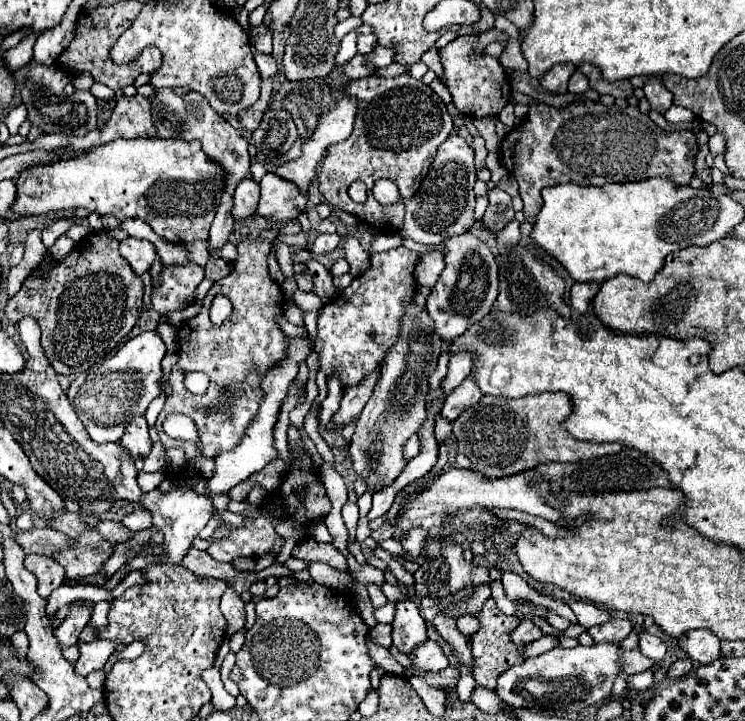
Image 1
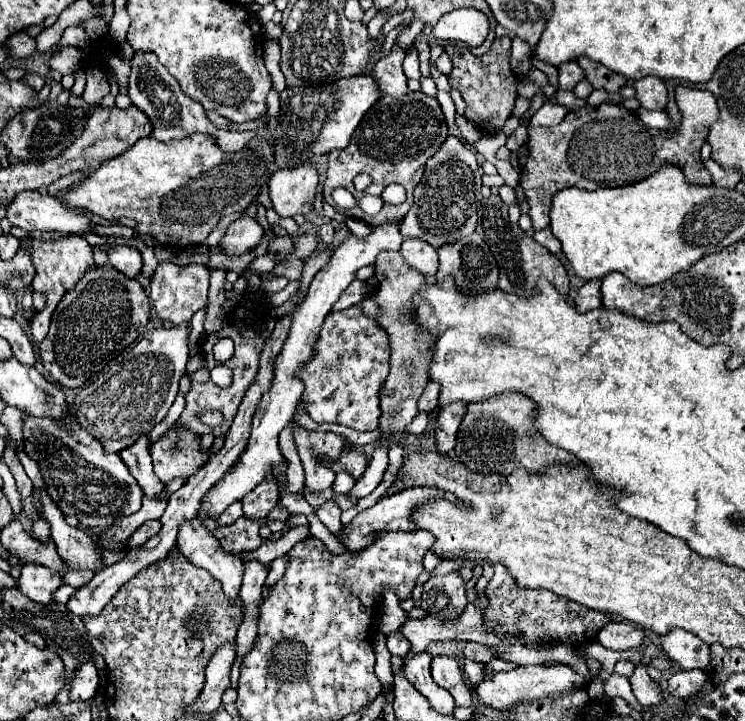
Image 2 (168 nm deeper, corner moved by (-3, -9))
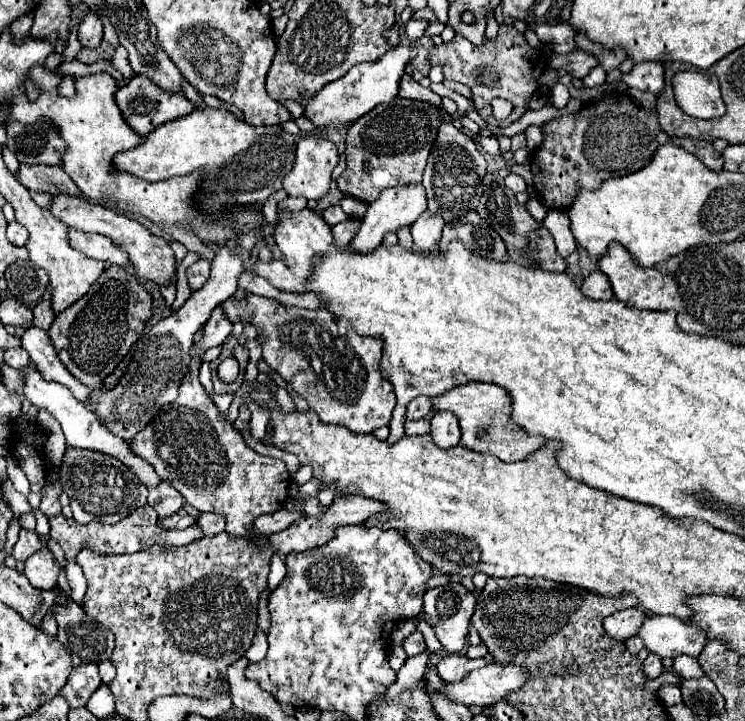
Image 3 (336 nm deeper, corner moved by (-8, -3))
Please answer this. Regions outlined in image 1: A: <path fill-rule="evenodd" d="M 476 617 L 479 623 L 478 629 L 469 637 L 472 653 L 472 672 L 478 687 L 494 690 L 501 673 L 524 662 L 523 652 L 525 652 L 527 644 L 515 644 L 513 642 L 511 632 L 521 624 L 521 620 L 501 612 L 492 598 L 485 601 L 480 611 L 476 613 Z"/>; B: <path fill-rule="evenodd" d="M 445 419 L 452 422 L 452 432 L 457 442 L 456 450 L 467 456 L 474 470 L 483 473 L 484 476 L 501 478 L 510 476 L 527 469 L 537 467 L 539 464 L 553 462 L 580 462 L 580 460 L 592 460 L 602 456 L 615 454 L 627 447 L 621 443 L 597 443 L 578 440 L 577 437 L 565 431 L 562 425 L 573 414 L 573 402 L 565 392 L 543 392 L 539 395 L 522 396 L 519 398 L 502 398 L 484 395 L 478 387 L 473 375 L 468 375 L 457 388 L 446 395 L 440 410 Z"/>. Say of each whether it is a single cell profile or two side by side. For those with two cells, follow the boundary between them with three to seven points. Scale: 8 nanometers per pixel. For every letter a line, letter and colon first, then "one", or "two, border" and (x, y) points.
A: one
B: two, border (484, 395), (477, 403), (467, 407), (452, 423)

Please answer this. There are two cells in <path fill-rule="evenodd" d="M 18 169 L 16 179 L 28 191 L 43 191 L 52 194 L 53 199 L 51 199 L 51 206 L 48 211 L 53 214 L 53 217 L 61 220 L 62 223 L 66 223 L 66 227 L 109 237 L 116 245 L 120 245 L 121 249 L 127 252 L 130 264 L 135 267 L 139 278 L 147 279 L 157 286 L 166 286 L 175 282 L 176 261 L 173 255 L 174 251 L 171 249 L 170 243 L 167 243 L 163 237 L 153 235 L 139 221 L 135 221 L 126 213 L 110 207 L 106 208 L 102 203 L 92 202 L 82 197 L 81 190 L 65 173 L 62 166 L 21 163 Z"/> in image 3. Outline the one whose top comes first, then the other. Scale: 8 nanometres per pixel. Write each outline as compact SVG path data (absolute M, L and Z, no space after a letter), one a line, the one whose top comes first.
M21 163L18 169L16 179L28 191L48 192L52 196L69 194L80 197L82 195L81 190L65 173L62 166Z
M60 194L52 198L48 211L53 214L53 217L61 220L62 223L66 223L66 227L70 227L70 229L109 237L116 245L120 245L121 249L127 252L130 264L135 267L139 278L147 279L157 286L166 286L175 282L176 261L173 255L174 251L171 249L170 243L167 243L163 237L153 235L139 221L135 221L126 213L116 209L106 208L102 203L92 202L82 196L74 197L69 194Z

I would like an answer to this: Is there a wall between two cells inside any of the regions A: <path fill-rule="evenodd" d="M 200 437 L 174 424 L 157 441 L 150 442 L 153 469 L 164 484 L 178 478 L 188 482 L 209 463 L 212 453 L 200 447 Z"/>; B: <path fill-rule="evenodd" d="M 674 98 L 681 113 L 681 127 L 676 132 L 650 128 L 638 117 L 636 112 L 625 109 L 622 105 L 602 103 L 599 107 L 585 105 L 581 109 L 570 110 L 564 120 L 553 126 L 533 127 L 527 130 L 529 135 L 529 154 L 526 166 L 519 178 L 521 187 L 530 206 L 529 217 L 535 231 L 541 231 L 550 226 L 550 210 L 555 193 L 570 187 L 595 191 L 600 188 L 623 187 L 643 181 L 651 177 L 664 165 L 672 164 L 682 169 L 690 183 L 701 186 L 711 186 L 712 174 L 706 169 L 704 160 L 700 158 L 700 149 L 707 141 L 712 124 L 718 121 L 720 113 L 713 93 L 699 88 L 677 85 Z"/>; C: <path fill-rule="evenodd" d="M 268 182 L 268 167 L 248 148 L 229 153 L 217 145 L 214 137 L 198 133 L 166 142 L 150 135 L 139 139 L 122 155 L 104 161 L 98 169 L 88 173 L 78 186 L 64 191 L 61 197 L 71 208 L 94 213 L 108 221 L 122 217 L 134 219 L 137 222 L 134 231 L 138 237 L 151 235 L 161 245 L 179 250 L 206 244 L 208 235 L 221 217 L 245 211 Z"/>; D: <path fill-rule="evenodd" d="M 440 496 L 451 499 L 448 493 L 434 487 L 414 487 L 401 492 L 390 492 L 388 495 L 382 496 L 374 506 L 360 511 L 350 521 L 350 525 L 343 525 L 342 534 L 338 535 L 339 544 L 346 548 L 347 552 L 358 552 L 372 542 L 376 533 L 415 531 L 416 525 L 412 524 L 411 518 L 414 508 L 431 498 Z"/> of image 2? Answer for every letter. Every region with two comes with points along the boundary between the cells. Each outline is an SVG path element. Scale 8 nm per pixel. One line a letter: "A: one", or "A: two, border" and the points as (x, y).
A: one
B: one
C: one
D: one

